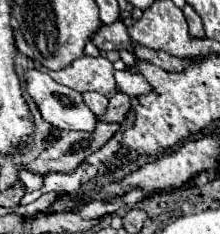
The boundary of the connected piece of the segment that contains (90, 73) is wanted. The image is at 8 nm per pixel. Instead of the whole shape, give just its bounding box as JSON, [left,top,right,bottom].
[38,57,116,95]

